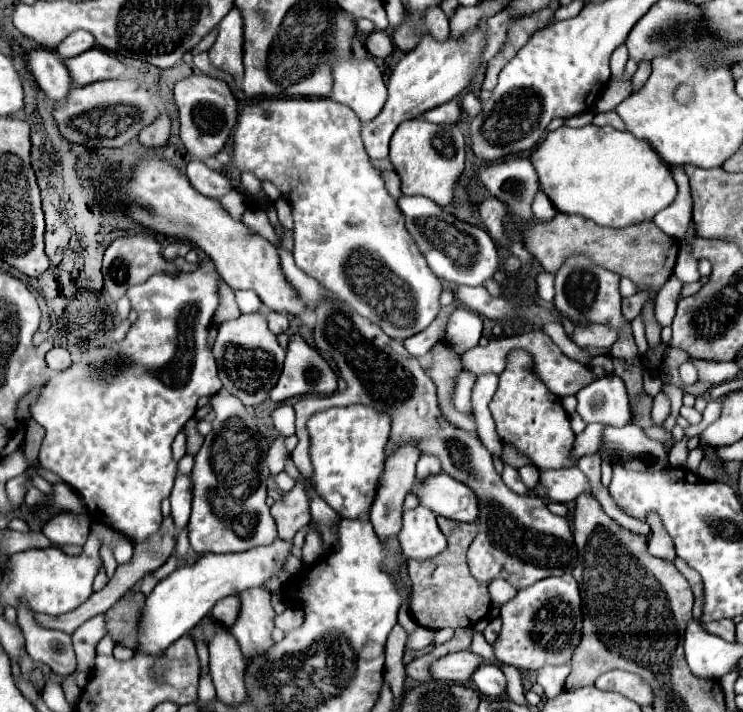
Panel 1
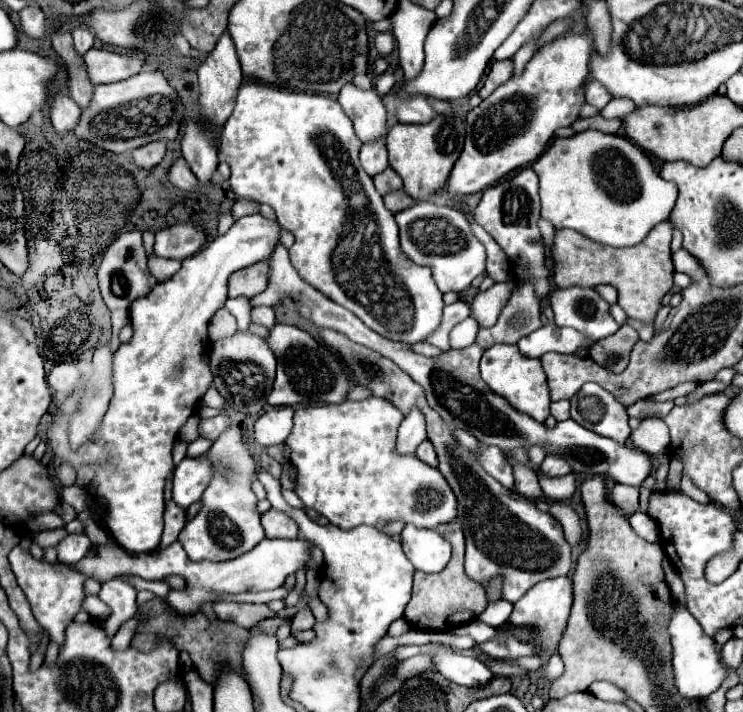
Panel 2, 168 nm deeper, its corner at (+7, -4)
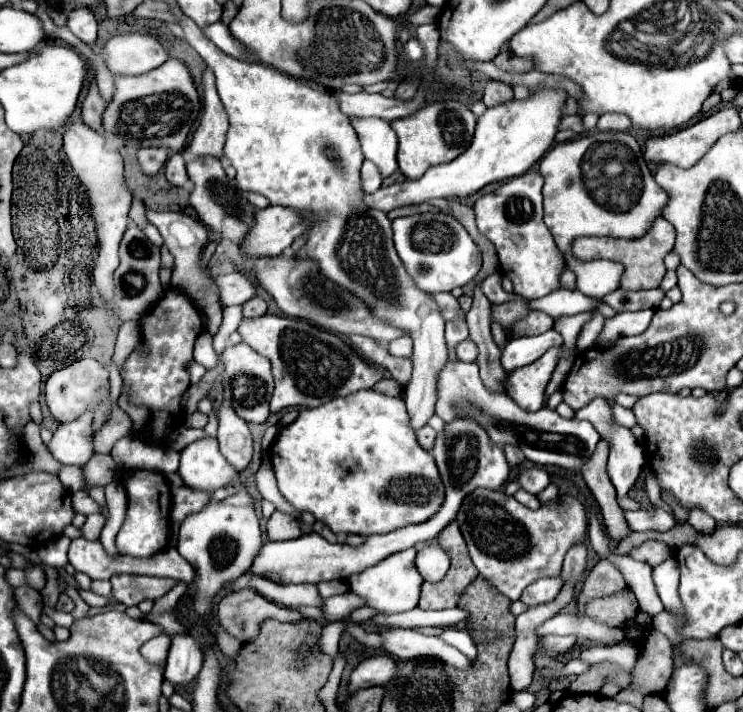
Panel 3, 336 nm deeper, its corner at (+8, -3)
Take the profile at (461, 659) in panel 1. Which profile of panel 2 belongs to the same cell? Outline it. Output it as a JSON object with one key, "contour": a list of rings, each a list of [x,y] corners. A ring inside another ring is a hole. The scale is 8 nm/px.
{"contour":[[[413,656],[413,658],[407,658],[401,662],[399,670],[395,670],[395,676],[407,680],[411,676],[419,676],[419,674],[429,672],[429,670],[435,670],[435,664],[429,656]]]}

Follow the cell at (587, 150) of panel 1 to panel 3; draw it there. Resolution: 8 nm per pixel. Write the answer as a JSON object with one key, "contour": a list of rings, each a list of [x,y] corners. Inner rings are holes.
{"contour":[[[588,133],[568,143],[560,143],[550,149],[540,161],[540,175],[546,179],[544,183],[544,223],[550,229],[558,249],[564,253],[566,265],[576,275],[578,291],[588,297],[602,299],[604,295],[616,291],[620,287],[620,279],[624,271],[622,264],[609,260],[580,261],[572,257],[572,241],[578,237],[622,237],[622,239],[638,239],[648,229],[650,223],[662,213],[668,195],[654,181],[644,157],[640,143],[630,133]]]}

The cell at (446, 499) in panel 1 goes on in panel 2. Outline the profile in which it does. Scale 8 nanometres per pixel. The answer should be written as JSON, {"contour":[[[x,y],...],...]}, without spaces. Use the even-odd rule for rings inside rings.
{"contour":[[[367,398],[361,402],[343,402],[327,406],[299,408],[293,418],[293,430],[287,438],[291,448],[291,464],[297,470],[297,496],[307,508],[323,514],[341,530],[351,530],[361,524],[377,526],[379,522],[403,520],[419,528],[435,528],[457,518],[457,504],[451,486],[437,468],[431,468],[415,456],[399,456],[395,452],[397,428],[403,414],[387,400]]]}

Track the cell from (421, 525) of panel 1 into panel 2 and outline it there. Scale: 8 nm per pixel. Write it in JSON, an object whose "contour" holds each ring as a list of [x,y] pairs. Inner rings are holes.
{"contour":[[[407,524],[401,532],[401,546],[403,552],[409,556],[411,564],[423,572],[441,572],[451,558],[451,544],[443,540],[443,536],[439,536],[439,532],[433,528],[415,528],[413,524]]]}

